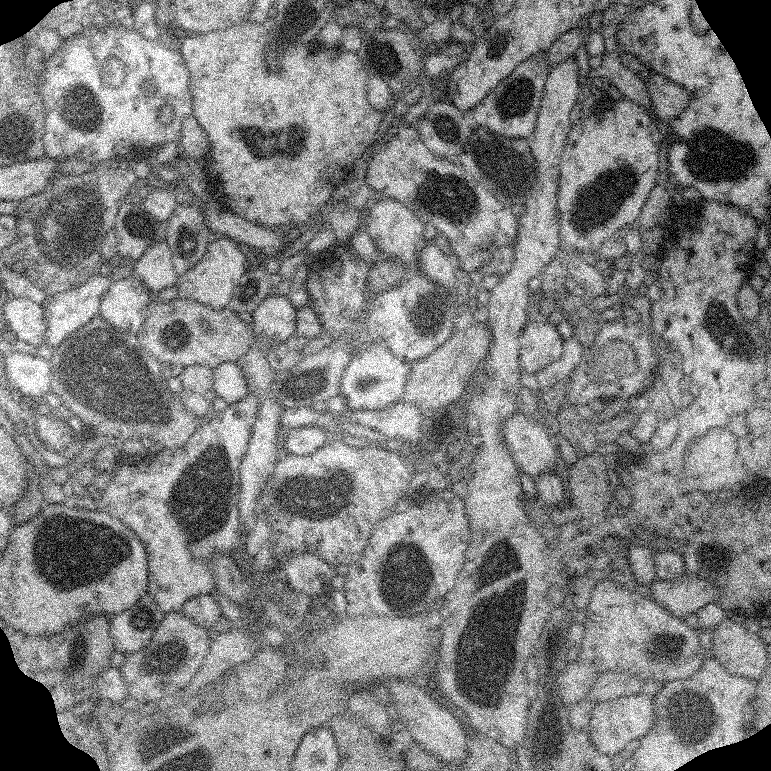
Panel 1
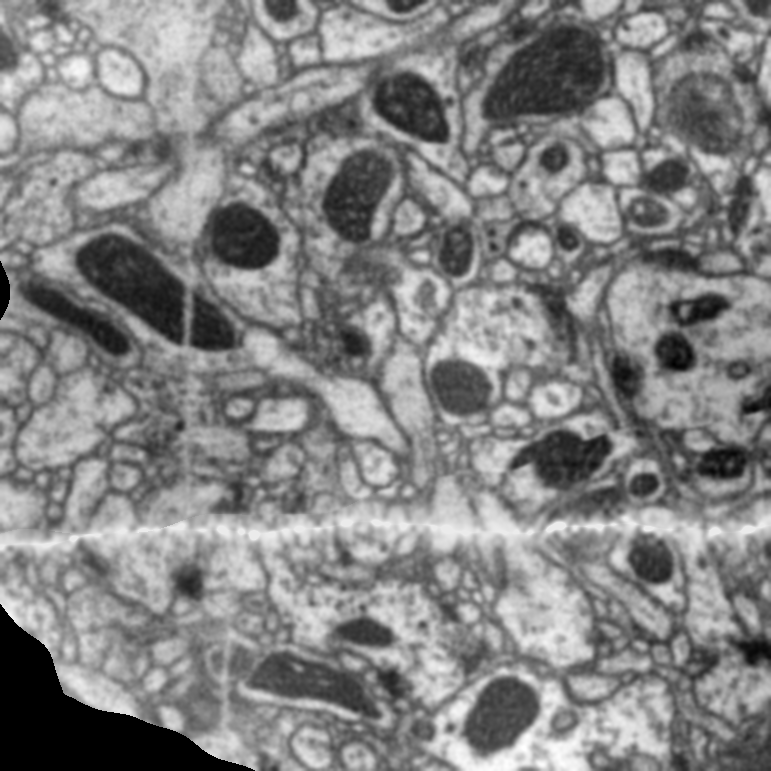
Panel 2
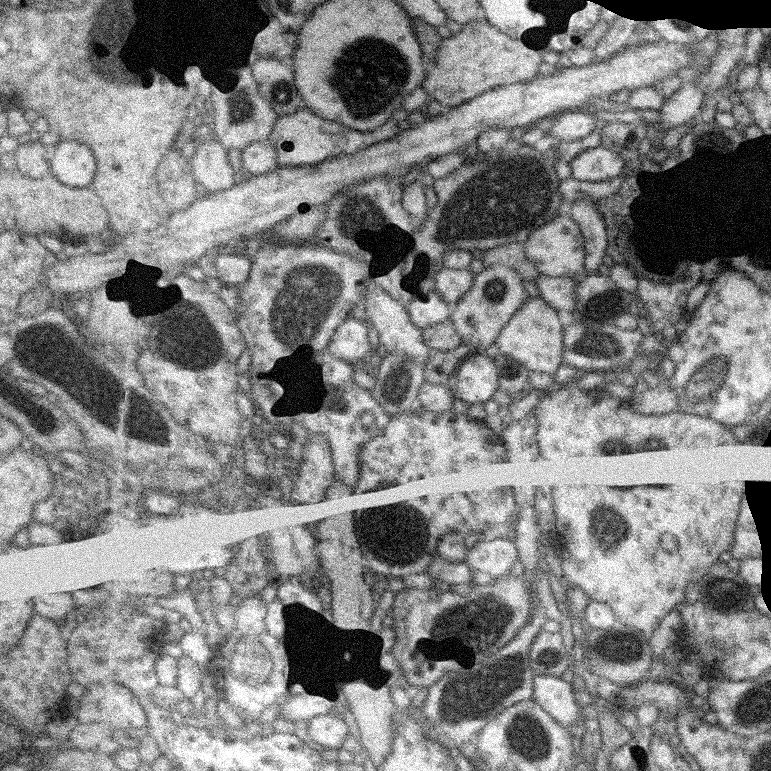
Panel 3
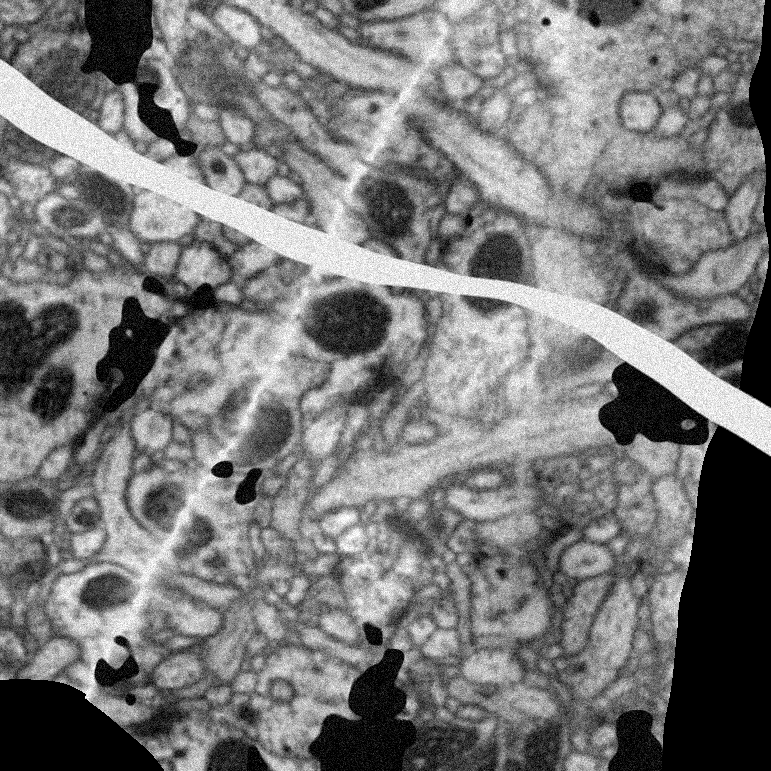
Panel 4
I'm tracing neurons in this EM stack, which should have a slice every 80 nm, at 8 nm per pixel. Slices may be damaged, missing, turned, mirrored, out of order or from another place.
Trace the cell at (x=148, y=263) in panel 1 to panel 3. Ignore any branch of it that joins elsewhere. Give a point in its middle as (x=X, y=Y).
(x=562, y=293)

